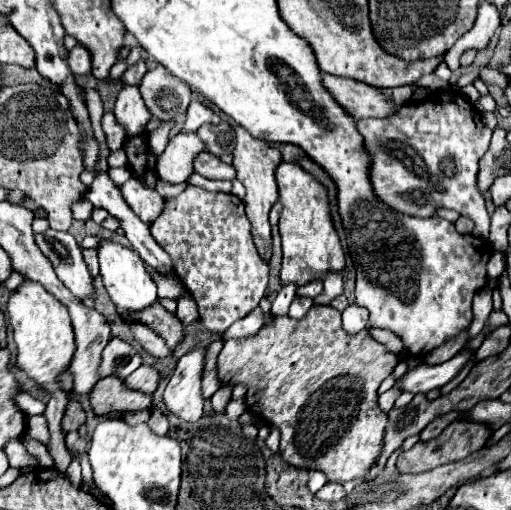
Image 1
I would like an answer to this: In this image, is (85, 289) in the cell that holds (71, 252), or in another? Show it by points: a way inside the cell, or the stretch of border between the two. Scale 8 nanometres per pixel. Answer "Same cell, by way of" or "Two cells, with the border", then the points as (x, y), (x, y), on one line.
Same cell, by way of (78, 270)

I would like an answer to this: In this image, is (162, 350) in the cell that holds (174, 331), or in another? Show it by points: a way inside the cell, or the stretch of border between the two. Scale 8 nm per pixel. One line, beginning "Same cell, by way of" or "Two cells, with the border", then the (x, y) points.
Two cells, with the border (128, 320), (137, 320), (146, 324), (148, 328), (157, 332), (158, 336), (164, 339), (168, 348), (171, 348), (172, 351)

